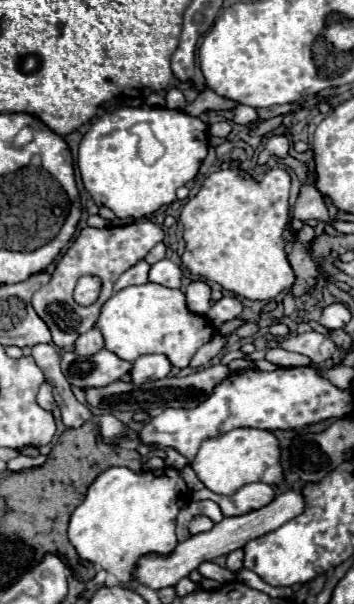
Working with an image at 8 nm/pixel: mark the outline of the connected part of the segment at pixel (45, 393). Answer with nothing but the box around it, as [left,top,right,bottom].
[37,383,57,411]

